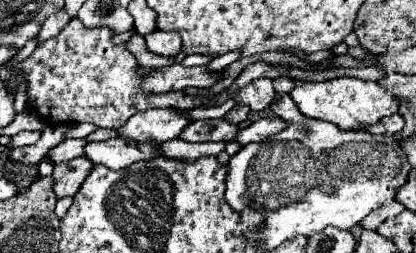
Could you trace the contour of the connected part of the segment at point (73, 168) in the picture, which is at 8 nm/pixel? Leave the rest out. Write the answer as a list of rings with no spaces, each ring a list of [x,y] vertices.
[[[77,157],[67,163],[59,163],[53,171],[57,197],[73,197],[91,173],[91,167],[93,163],[87,157]]]

